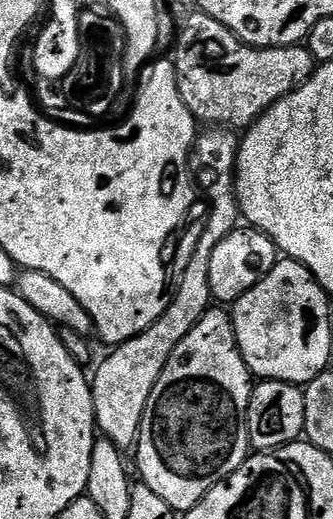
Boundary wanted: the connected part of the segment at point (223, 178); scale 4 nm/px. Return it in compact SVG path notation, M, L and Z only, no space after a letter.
M219 125L209 126L201 130L196 136L196 143L192 146L192 156L188 167L192 170L192 178L199 190L208 198L208 219L203 220L204 228L202 237L194 249L194 257L190 257L190 265L186 265L186 273L182 273L182 281L176 290L176 296L172 298L172 304L138 337L130 337L130 341L119 344L100 364L95 364L96 372L91 372L92 400L94 401L94 413L96 414L96 429L103 438L110 440L113 445L121 449L132 449L136 446L136 440L140 438L140 426L142 417L146 413L146 401L150 401L150 393L154 393L154 385L158 385L158 377L162 377L162 369L166 369L166 361L170 361L170 353L182 345L182 337L202 321L202 317L213 306L214 300L210 293L210 253L218 249L218 241L226 241L226 237L237 227L241 226L242 216L238 197L236 196L236 162L240 152L241 136L235 130Z

